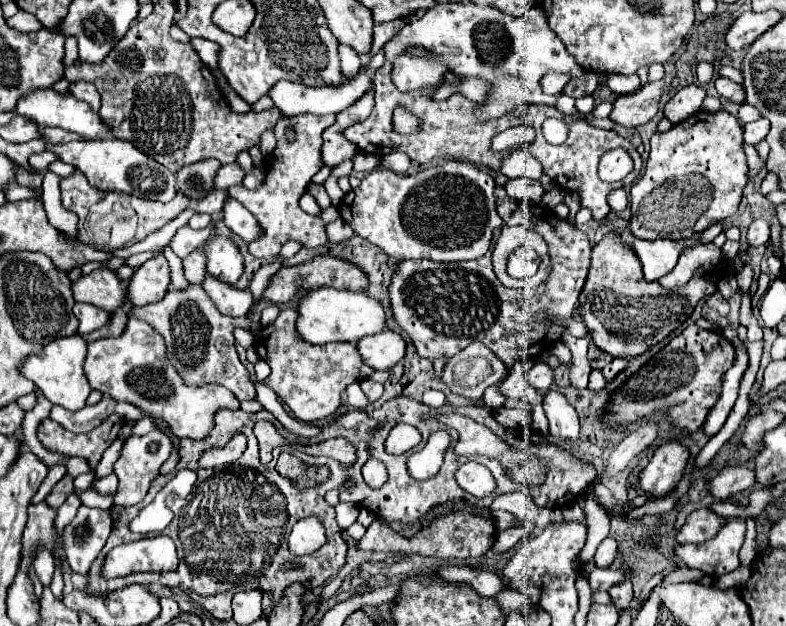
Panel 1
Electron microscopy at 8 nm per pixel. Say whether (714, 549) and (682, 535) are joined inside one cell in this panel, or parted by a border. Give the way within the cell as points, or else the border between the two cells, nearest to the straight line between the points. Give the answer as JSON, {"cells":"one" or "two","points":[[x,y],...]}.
{"cells":"two","points":[[680,544],[700,544],[701,542],[708,542],[709,540],[712,540],[719,533],[719,530],[725,527],[725,524],[728,522],[728,519]]}

